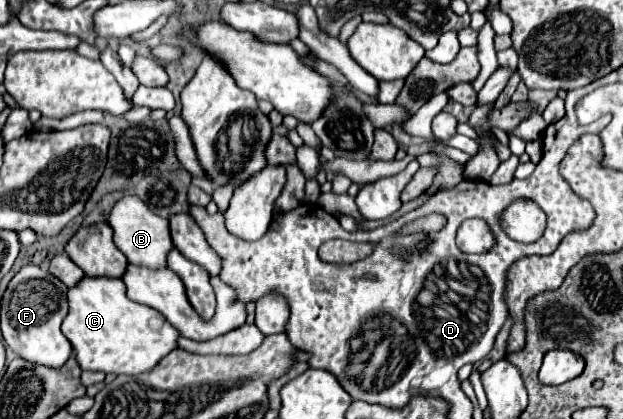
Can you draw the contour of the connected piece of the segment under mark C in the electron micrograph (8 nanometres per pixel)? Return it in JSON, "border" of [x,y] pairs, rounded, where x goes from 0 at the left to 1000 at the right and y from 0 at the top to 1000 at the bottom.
{"border":[[[132,663],[125,683],[109,692],[109,726],[112,745],[100,768],[100,792],[112,811],[132,883],[228,893],[286,831],[289,792],[254,740],[212,721],[202,706],[202,678],[189,663]]]}

